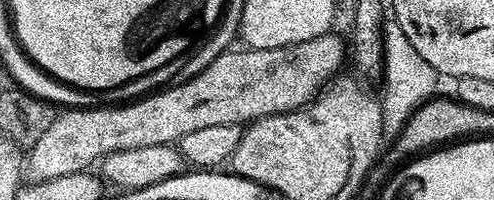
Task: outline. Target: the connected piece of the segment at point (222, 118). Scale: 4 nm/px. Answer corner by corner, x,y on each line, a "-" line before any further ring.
336,33
316,37
300,44
289,44
280,48
249,48
244,51
231,49
222,51
204,73
185,81
178,81
175,87
167,91
158,91
139,103
130,103
127,107
101,107
93,109
66,109
48,125
48,129
34,142
28,151
28,171
35,180
52,177
64,177
68,173
84,171
94,166
103,155
110,155
120,149
136,149
140,145
177,144
188,133
196,129
205,129
207,125
249,124
255,119
263,119
276,113
295,111
313,103
324,88
343,70
342,58
348,51
342,48
342,39

